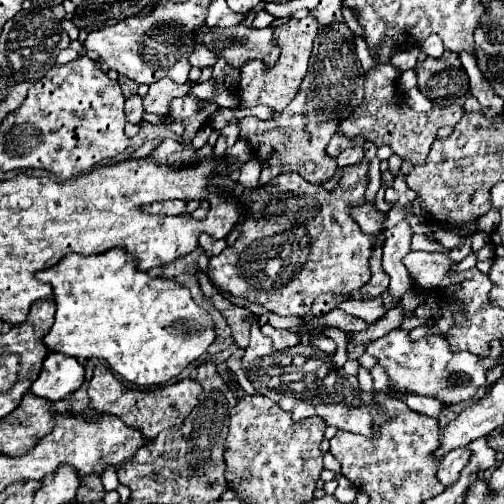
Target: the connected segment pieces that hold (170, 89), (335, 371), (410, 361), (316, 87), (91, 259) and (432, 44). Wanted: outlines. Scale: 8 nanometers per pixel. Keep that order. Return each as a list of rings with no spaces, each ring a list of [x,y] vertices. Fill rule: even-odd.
[[[166,77],[160,79],[160,81],[150,85],[148,95],[144,97],[144,109],[148,113],[154,113],[154,115],[168,115],[170,113],[170,99],[186,95],[192,85],[194,83],[190,83],[190,81],[184,85],[178,85]]]
[[[252,321],[250,345],[244,351],[242,369],[258,393],[278,403],[284,411],[290,411],[296,421],[306,417],[322,417],[326,425],[334,425],[342,431],[360,433],[364,437],[372,435],[374,419],[370,415],[370,407],[374,405],[374,393],[362,391],[354,375],[348,375],[332,361],[330,355],[318,351],[316,347],[296,345],[296,351],[292,351],[292,355],[282,355],[282,351],[276,351],[270,339],[260,333],[260,323]],[[282,363],[284,367],[278,367]]]
[[[394,329],[386,337],[368,343],[366,353],[378,357],[378,365],[388,371],[392,391],[410,391],[416,395],[438,397],[442,403],[460,403],[472,399],[476,389],[486,385],[486,373],[494,365],[492,359],[480,359],[468,351],[452,353],[442,335],[410,341],[408,331],[404,329]]]
[[[334,23],[316,35],[308,73],[300,83],[296,99],[292,99],[282,113],[274,113],[272,119],[268,119],[268,121],[260,121],[258,117],[240,119],[240,137],[250,143],[250,147],[254,149],[254,153],[260,159],[272,155],[272,151],[274,151],[270,161],[262,167],[260,185],[268,185],[272,177],[282,175],[282,173],[292,173],[292,171],[302,175],[310,183],[324,183],[324,181],[332,179],[338,165],[336,165],[336,159],[326,153],[326,147],[328,147],[332,135],[338,131],[340,119],[346,119],[350,115],[350,111],[354,111],[354,107],[358,107],[362,103],[362,99],[364,99],[364,69],[354,51],[352,31],[348,29],[346,23]]]
[[[116,247],[98,255],[78,255],[70,253],[60,263],[44,269],[36,275],[40,281],[48,281],[54,287],[56,301],[56,321],[44,343],[50,351],[90,359],[98,357],[110,363],[110,367],[122,375],[126,381],[136,385],[164,385],[172,377],[180,375],[182,369],[198,359],[216,339],[214,319],[208,309],[194,303],[190,291],[176,279],[152,277],[138,271],[136,259],[124,249]]]
[[[430,35],[424,45],[422,45],[422,51],[426,55],[432,55],[432,57],[442,57],[444,53],[444,45],[442,45],[442,39],[438,35]]]

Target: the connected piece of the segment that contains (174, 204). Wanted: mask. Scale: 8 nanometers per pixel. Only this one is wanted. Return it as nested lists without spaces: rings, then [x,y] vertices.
[[[166,201],[166,203],[160,203],[160,213],[178,215],[178,213],[184,213],[184,211],[186,211],[186,203],[182,203],[182,201]]]

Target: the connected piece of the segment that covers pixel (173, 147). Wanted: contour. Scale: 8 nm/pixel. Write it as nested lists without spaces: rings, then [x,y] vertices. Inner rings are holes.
[[[166,139],[154,153],[152,159],[156,163],[176,163],[182,155],[182,143],[176,139]]]

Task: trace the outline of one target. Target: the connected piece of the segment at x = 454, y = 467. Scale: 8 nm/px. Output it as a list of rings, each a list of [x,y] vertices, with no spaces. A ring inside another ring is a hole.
[[[460,447],[460,449],[454,449],[450,453],[446,453],[442,459],[440,459],[440,465],[438,465],[438,479],[442,485],[452,485],[454,479],[458,479],[460,471],[464,469],[464,465],[468,463],[470,459],[470,449],[468,447]]]

